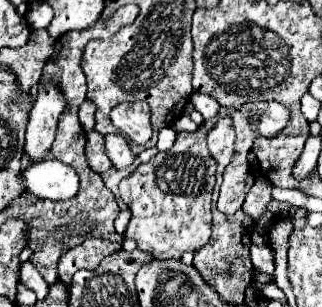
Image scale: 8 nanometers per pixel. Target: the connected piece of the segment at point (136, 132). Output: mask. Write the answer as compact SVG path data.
M124 102L110 112L112 124L136 144L146 144L152 136L150 112L146 102Z

